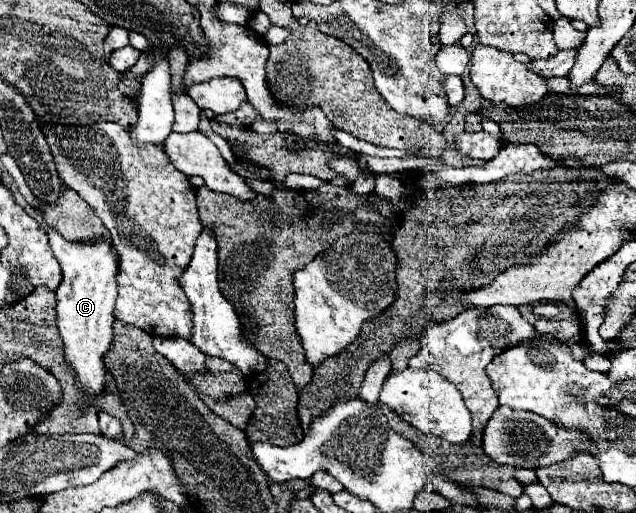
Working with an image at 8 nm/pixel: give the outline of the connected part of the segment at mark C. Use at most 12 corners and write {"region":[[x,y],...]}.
{"region":[[109,239],[71,243],[61,265],[57,327],[91,397],[105,385],[119,259]]}

